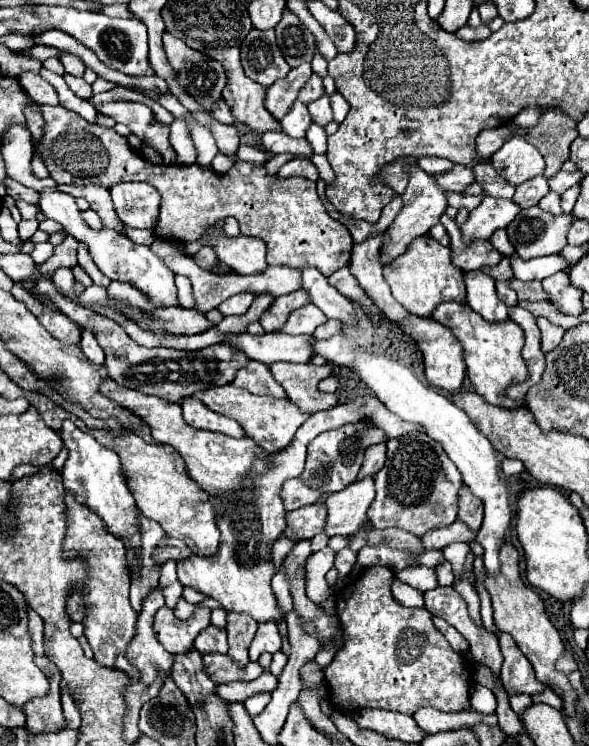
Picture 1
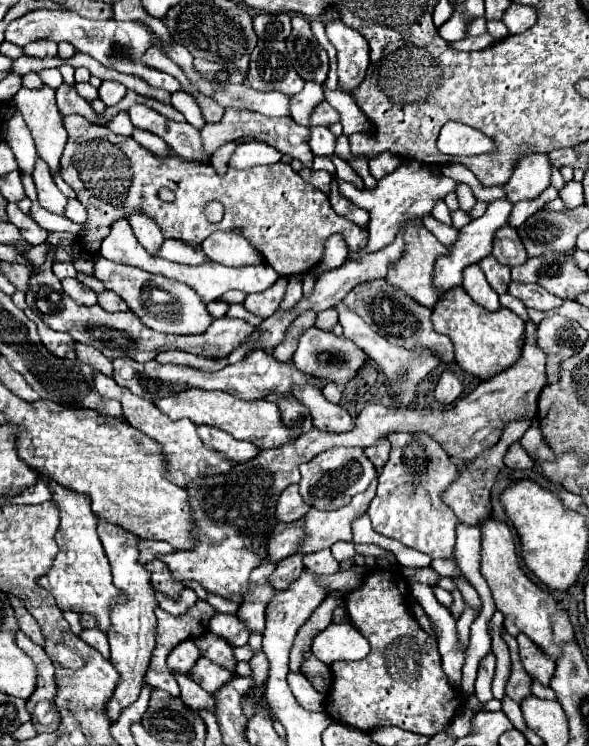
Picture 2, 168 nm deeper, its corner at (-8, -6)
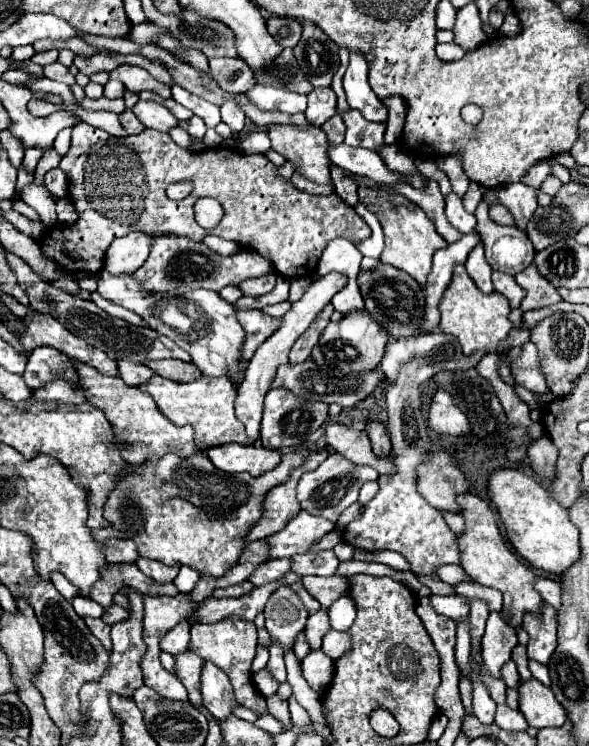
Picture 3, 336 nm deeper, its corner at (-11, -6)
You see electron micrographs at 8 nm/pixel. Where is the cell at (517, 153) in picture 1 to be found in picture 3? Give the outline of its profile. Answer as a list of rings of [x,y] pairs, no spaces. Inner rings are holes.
[[[523,181],[505,185],[497,191],[499,201],[515,215],[515,227],[525,231],[527,221],[531,219],[533,211],[537,209],[537,191],[535,187],[525,185]]]

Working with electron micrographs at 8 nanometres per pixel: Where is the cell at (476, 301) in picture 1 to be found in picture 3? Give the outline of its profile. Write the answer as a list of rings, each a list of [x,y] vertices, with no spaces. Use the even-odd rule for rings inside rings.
[[[479,243],[479,247],[475,247],[475,249],[471,251],[471,255],[467,257],[465,269],[467,269],[469,277],[475,281],[475,285],[479,287],[481,293],[489,295],[489,293],[495,291],[495,289],[493,289],[493,283],[491,283],[491,271],[493,271],[493,269],[489,267],[489,263],[487,263],[487,259],[485,259],[485,255],[483,255],[483,245],[481,245],[481,243]]]

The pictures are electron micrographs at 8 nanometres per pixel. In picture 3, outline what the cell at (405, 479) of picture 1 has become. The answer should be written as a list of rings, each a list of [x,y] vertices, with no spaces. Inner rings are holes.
[[[427,333],[427,335],[417,335],[415,339],[399,339],[399,341],[389,341],[385,347],[385,355],[381,361],[381,369],[387,377],[387,413],[389,413],[389,421],[387,421],[387,431],[393,443],[393,467],[395,473],[393,475],[379,475],[379,493],[371,499],[371,503],[367,503],[363,507],[363,515],[359,521],[349,523],[349,527],[343,533],[343,541],[351,543],[353,547],[365,549],[365,551],[383,551],[383,549],[391,549],[401,553],[409,563],[411,563],[411,571],[413,573],[425,573],[425,575],[433,575],[433,569],[445,563],[459,563],[461,559],[461,549],[457,543],[457,535],[447,527],[443,513],[435,507],[431,507],[417,491],[417,467],[421,463],[425,463],[431,457],[431,437],[427,433],[427,423],[423,419],[421,413],[421,383],[425,383],[427,379],[431,379],[433,375],[441,373],[441,371],[455,371],[455,369],[471,369],[479,363],[483,355],[463,355],[461,345],[457,341],[457,337],[447,335],[447,333]]]

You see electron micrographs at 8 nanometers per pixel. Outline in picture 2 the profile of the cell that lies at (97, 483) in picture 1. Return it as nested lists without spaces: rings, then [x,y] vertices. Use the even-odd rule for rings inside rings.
[[[98,519],[98,535],[108,555],[114,585],[120,587],[120,591],[124,591],[124,599],[120,599],[120,603],[112,603],[112,617],[110,617],[112,631],[108,631],[108,643],[112,651],[110,661],[120,673],[120,683],[116,685],[116,691],[108,703],[108,719],[110,723],[116,723],[116,715],[120,715],[124,707],[136,701],[144,685],[144,675],[156,639],[154,609],[158,607],[158,603],[154,597],[154,587],[150,585],[150,573],[144,569],[144,565],[138,563],[138,547],[136,547],[138,537],[104,519]]]

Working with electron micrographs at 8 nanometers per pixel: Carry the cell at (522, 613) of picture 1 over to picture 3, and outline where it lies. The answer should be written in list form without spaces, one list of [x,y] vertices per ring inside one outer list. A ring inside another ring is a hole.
[[[471,493],[471,495],[463,495],[463,499],[459,499],[459,505],[463,509],[461,515],[467,523],[467,535],[457,537],[459,545],[461,545],[461,567],[479,585],[493,587],[503,593],[503,609],[501,611],[507,615],[505,623],[511,625],[513,629],[519,629],[525,613],[539,613],[543,607],[543,599],[535,591],[537,577],[507,547],[503,535],[499,533],[495,511],[483,499],[479,499],[477,495]]]

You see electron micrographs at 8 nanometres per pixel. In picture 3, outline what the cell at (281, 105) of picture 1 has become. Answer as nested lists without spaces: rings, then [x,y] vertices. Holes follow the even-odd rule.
[[[323,87],[323,89],[313,89],[307,95],[309,103],[305,109],[305,117],[311,125],[323,125],[331,115],[337,113],[337,101],[335,101],[335,93],[331,91],[331,87]]]

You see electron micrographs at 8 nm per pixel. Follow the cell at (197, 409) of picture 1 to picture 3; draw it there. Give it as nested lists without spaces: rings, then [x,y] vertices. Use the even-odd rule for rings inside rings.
[[[225,443],[225,445],[209,447],[205,455],[211,459],[211,463],[217,469],[227,473],[249,471],[251,475],[261,475],[279,465],[279,451],[265,449],[261,445]]]

